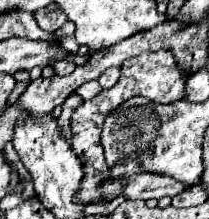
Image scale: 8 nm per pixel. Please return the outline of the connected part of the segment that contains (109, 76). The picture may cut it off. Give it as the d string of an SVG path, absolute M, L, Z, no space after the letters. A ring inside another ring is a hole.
M110 67L110 69L106 69L106 71L98 77L98 83L100 83L102 89L108 89L108 87L112 87L112 85L118 81L118 77L120 77L120 69Z

